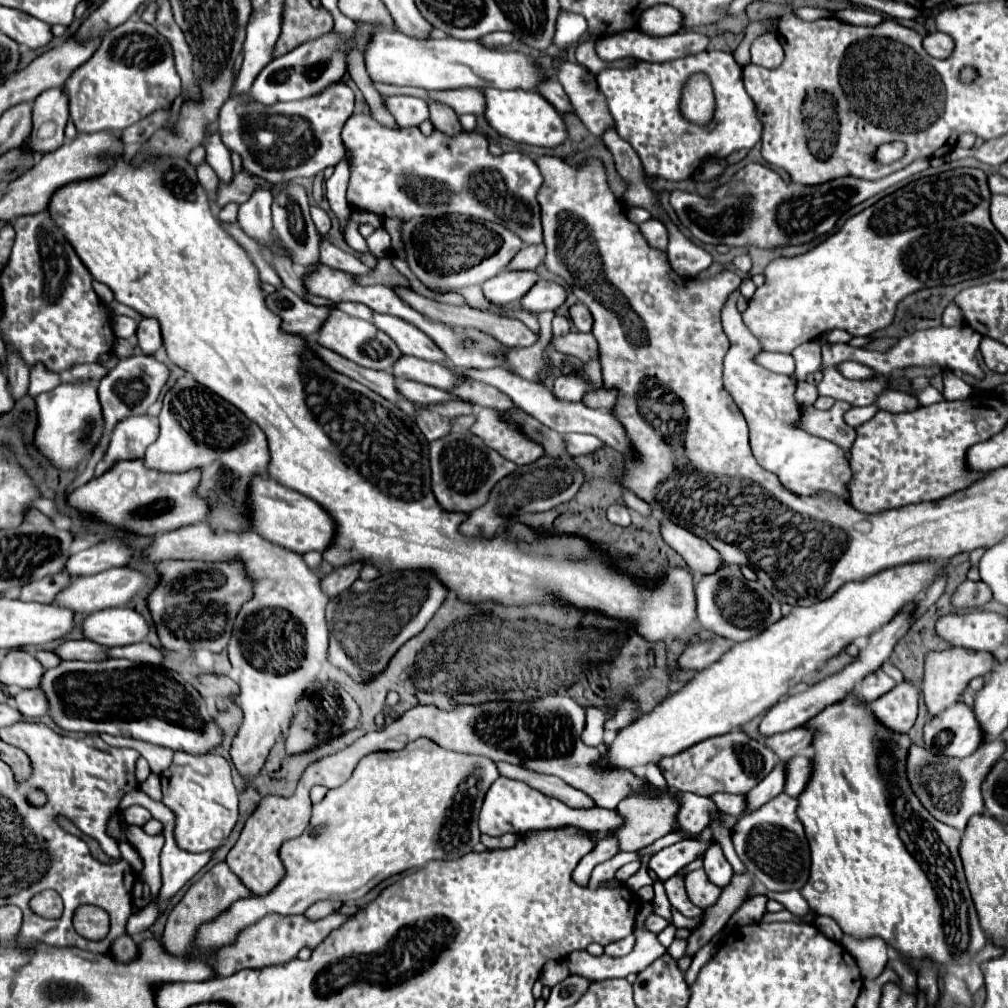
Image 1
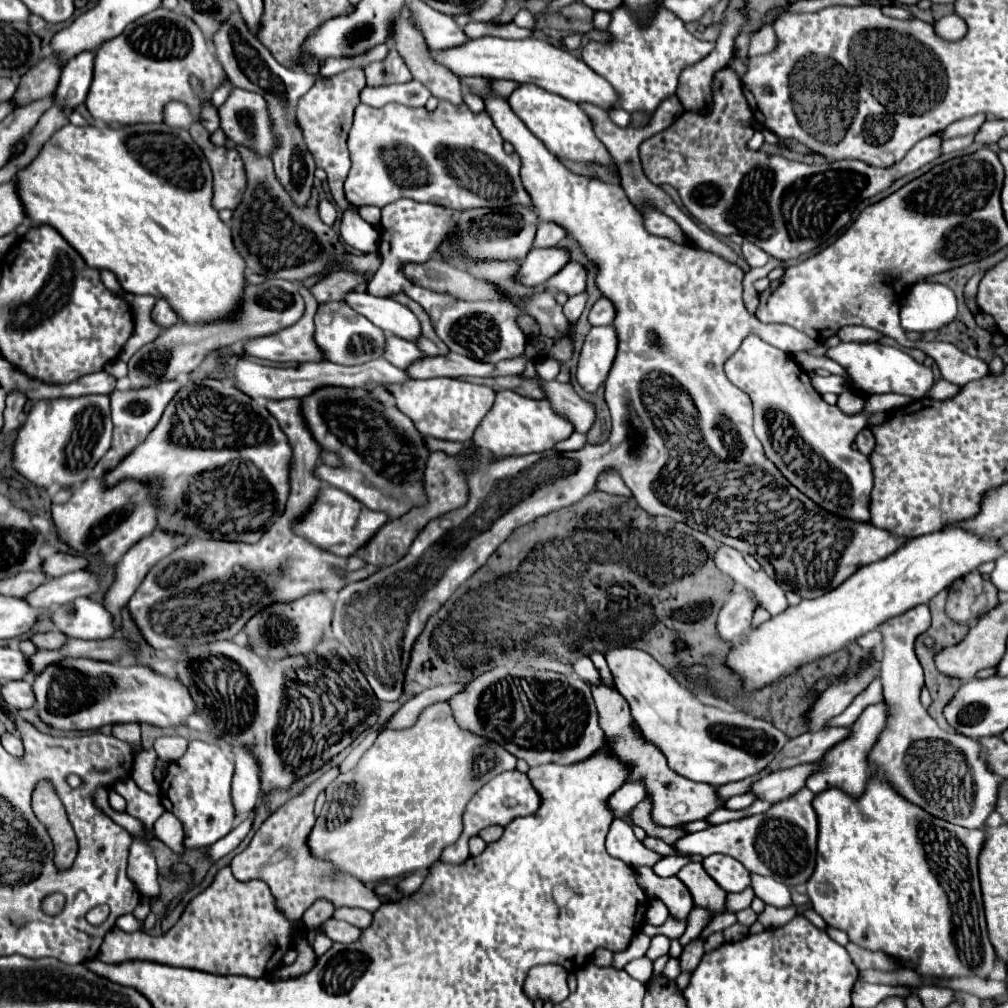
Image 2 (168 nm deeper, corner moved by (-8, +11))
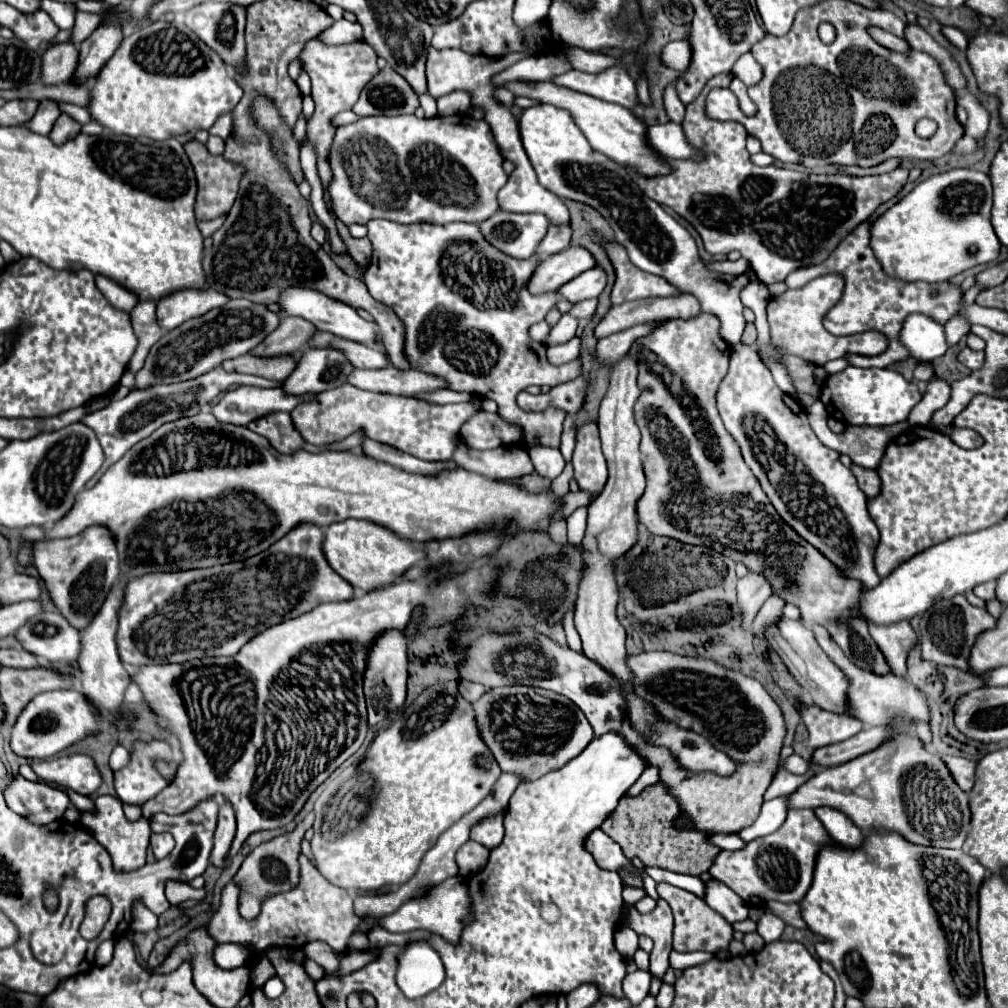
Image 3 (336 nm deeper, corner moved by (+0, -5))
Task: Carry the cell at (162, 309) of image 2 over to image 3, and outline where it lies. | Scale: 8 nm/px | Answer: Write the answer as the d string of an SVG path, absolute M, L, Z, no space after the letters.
M178 290L172 292L170 296L164 296L162 300L158 300L158 322L162 324L164 330L172 330L178 328L180 324L184 324L190 318L198 318L204 316L204 312L224 306L228 302L228 298L220 292L214 290Z

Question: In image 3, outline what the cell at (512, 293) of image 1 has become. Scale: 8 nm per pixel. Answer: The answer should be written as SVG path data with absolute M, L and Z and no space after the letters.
M572 246L566 248L554 256L548 256L542 260L530 280L530 292L550 292L558 290L562 284L568 280L576 278L578 274L590 270L596 266L594 256L582 248L582 246Z

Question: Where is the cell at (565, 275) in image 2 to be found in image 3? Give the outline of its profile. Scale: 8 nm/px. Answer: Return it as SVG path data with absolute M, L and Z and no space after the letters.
M592 268L592 270L582 272L574 280L566 282L562 288L558 288L558 294L568 298L572 304L576 304L580 300L600 296L600 292L606 286L606 280L608 280L608 276L602 268Z

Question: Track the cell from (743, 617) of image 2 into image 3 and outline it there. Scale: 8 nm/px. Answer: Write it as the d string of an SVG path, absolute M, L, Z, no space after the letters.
M748 572L744 578L738 580L738 602L742 604L744 628L752 628L752 620L758 614L758 608L762 608L764 600L770 596L772 592L766 576Z

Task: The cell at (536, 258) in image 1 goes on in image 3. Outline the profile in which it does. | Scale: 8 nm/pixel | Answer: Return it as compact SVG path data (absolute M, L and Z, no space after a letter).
M564 224L564 226L550 226L548 234L544 236L544 240L538 246L538 254L542 256L550 256L556 252L562 252L570 246L570 238L572 238L572 226Z

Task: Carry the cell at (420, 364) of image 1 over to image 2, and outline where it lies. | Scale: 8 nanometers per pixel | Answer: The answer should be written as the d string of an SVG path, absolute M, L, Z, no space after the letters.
M388 336L388 340L386 340L384 358L398 368L406 368L406 366L414 364L416 360L422 360L424 356L426 354L418 348L416 342L408 342L398 336Z

